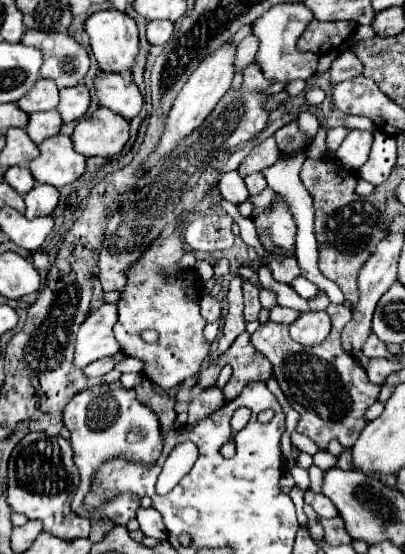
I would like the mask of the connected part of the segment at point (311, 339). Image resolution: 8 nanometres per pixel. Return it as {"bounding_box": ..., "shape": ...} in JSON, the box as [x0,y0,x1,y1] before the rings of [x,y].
{"bounding_box":[289,312,331,346],"shape":[[[303,312],[295,322],[289,324],[291,338],[303,346],[315,346],[327,338],[331,320],[327,312]]]}

